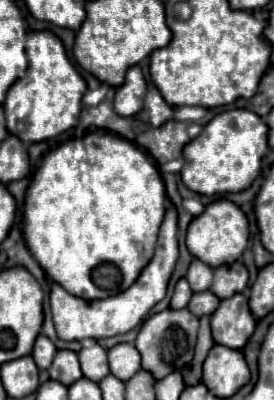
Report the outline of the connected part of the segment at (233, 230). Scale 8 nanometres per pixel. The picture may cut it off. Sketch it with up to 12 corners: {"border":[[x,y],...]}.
{"border":[[229,199],[189,223],[191,255],[213,269],[237,261],[247,217]]}

